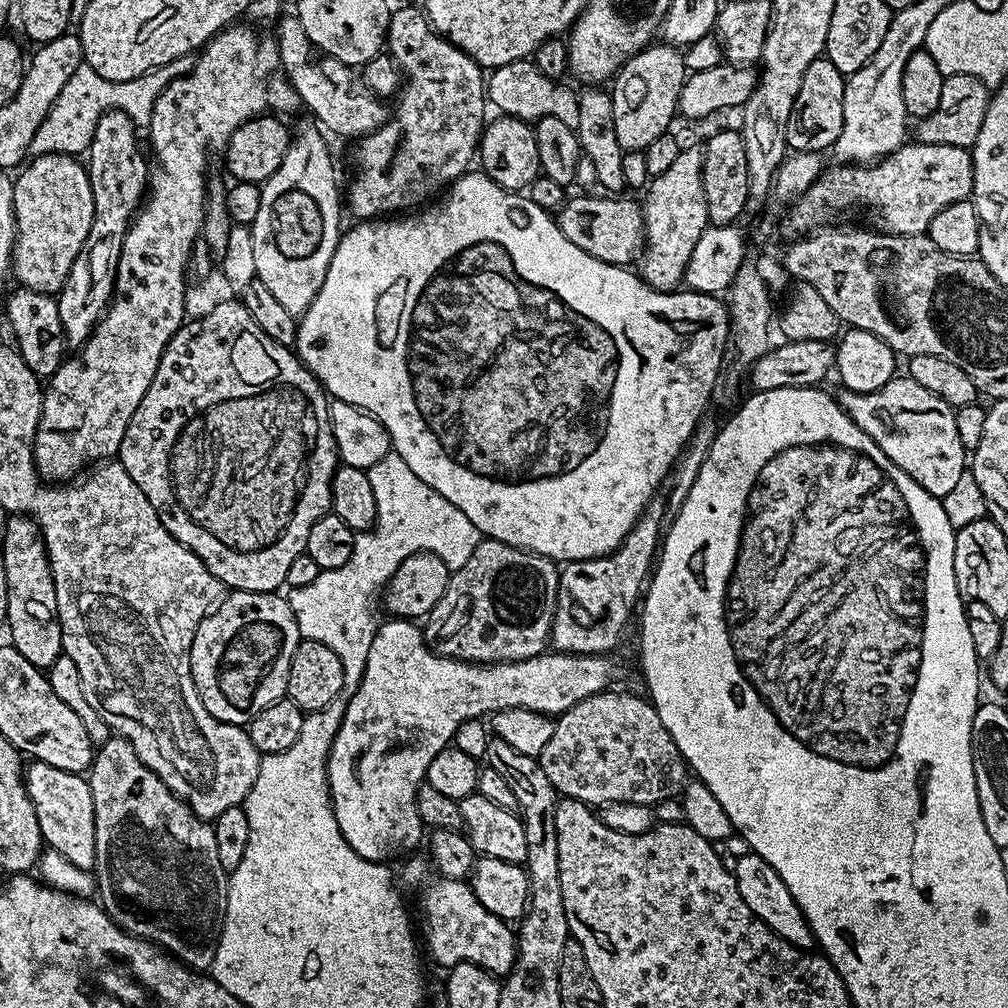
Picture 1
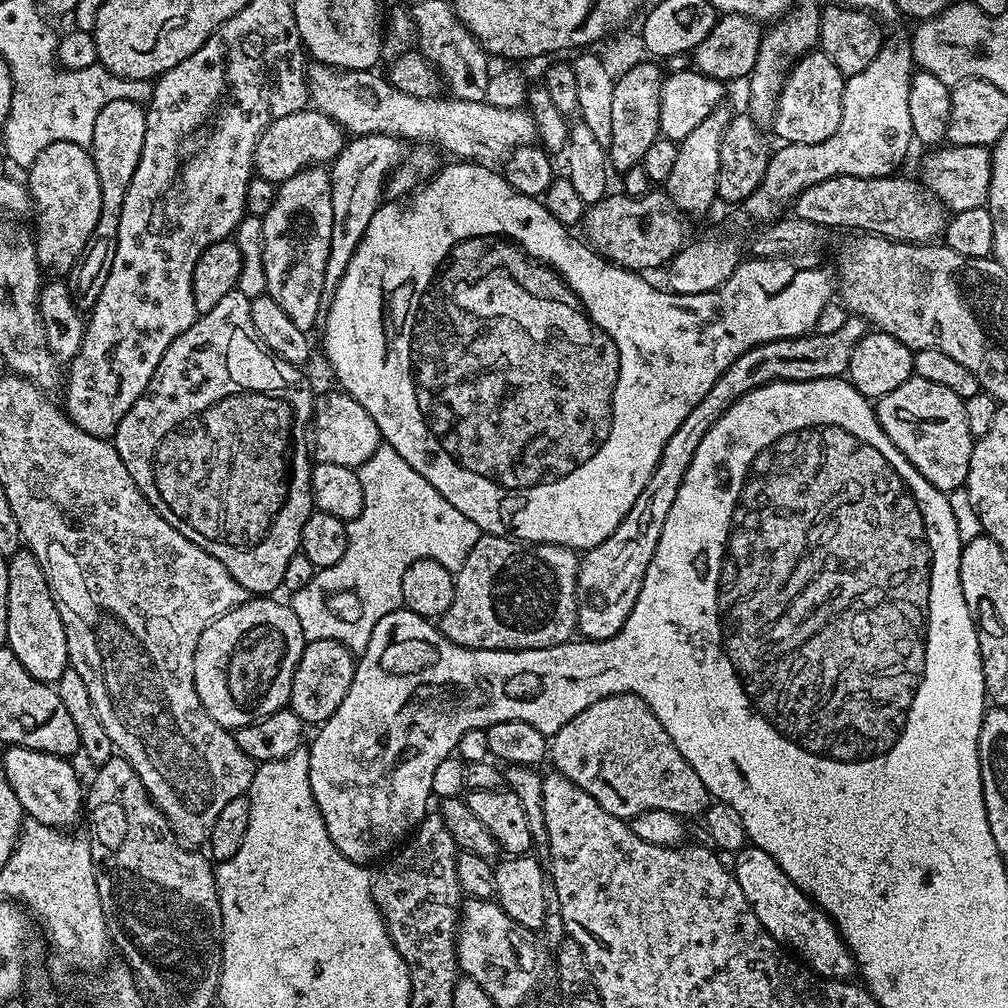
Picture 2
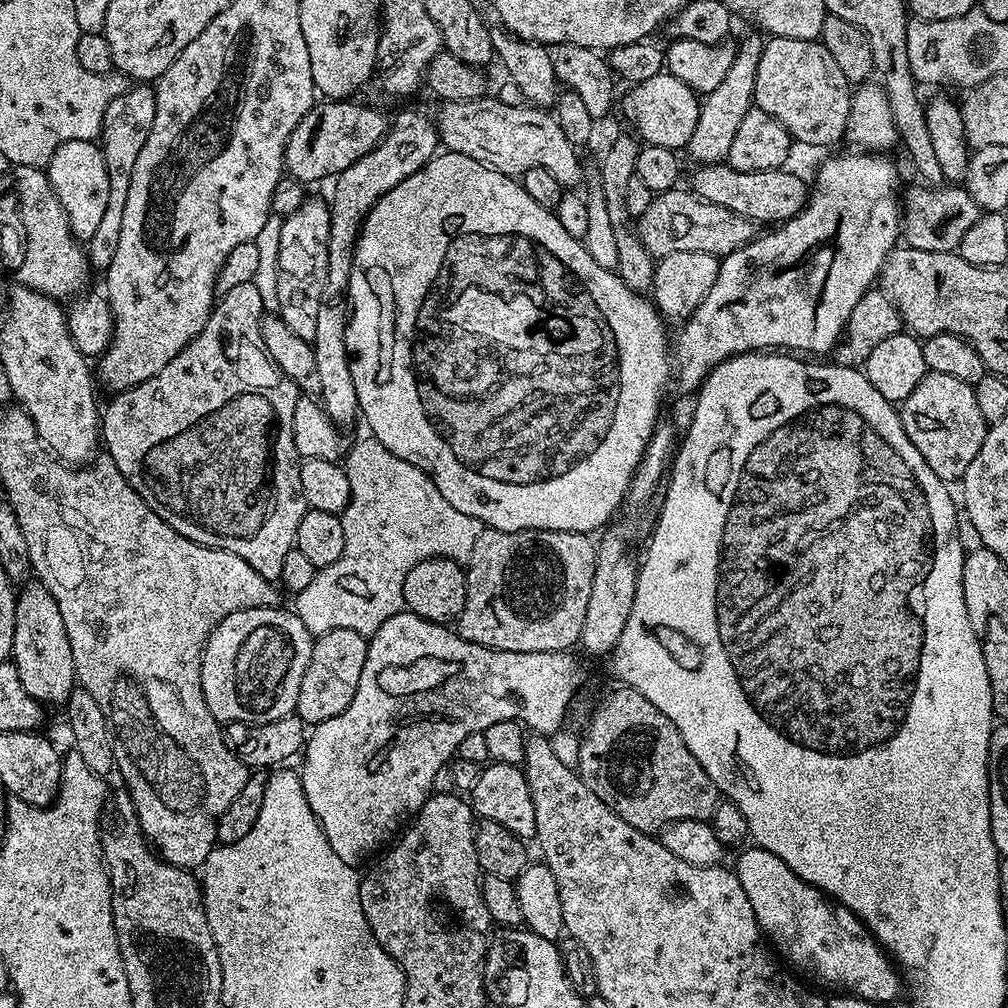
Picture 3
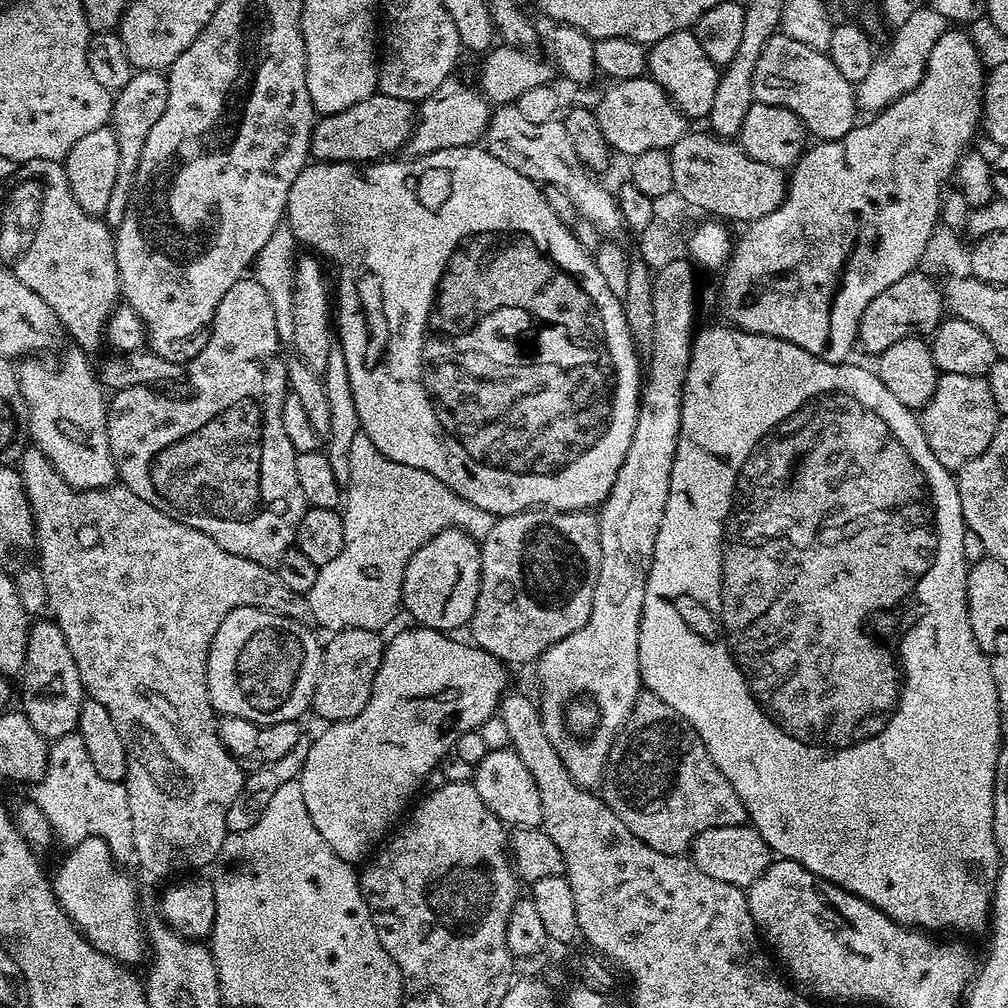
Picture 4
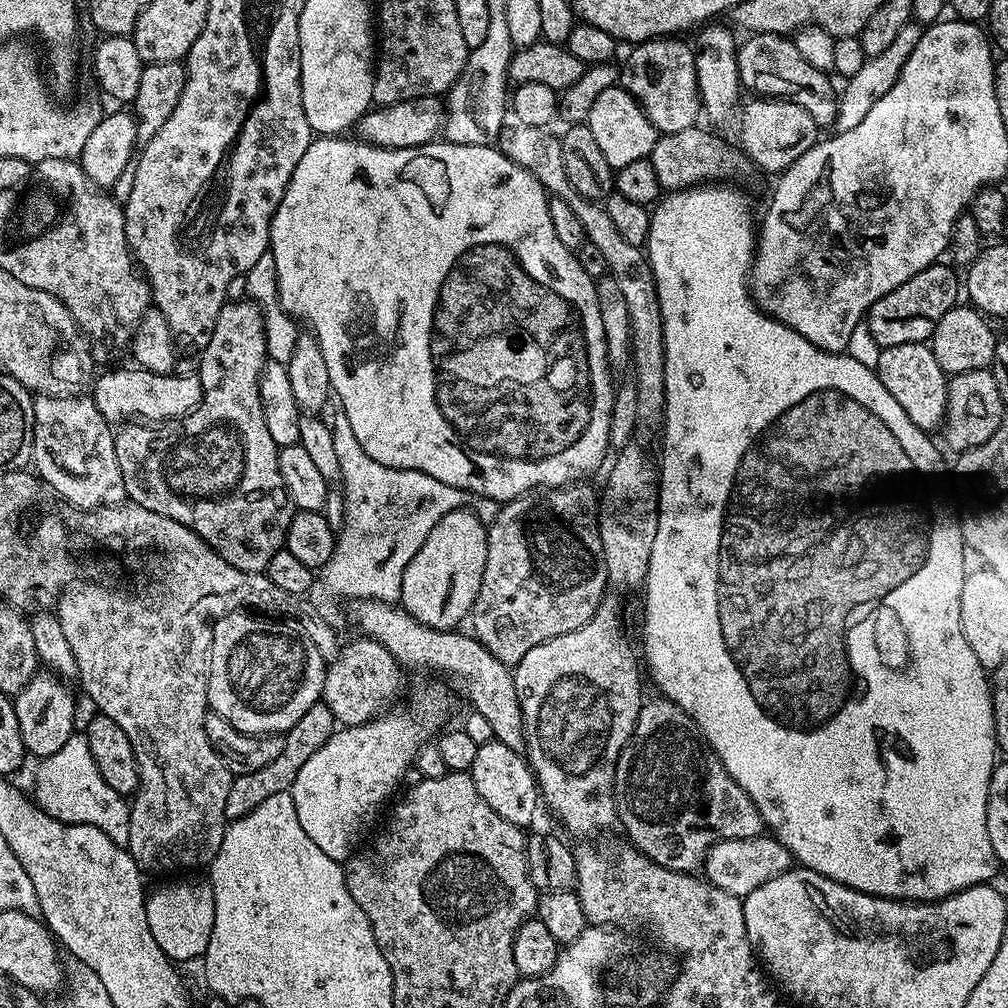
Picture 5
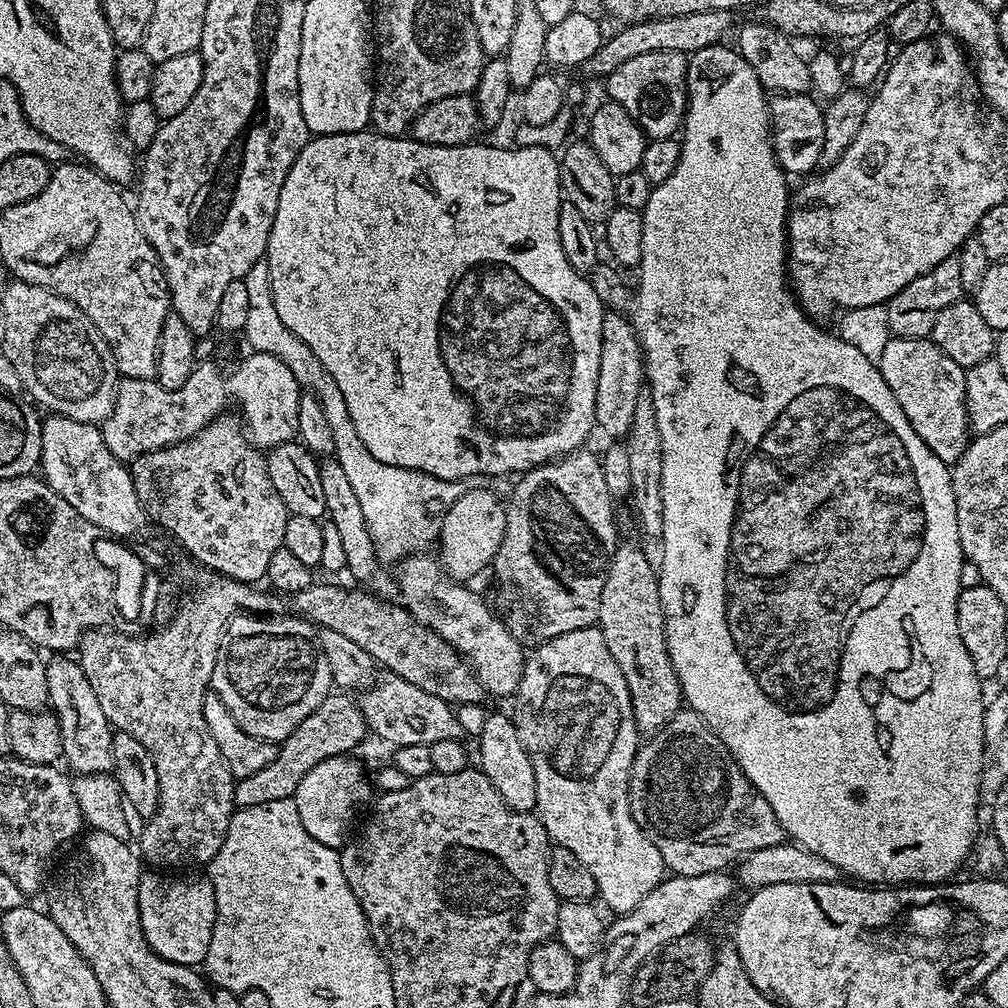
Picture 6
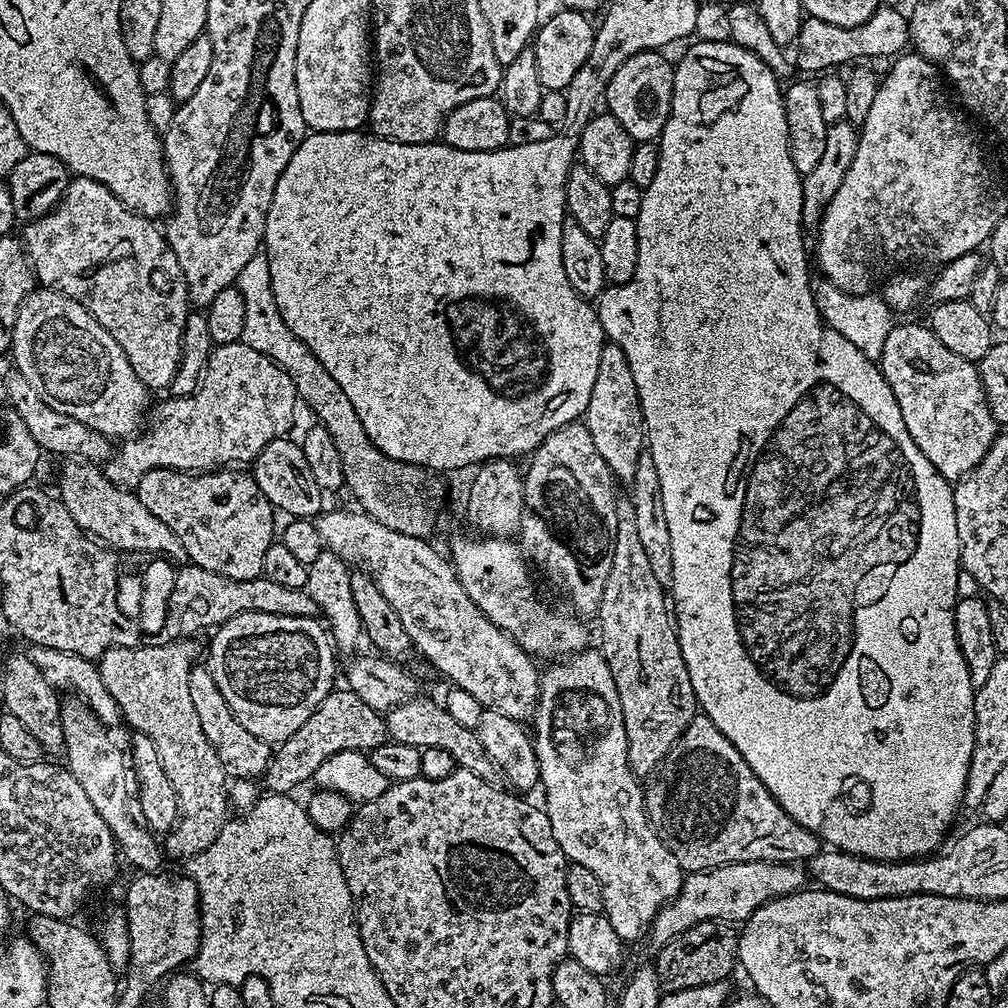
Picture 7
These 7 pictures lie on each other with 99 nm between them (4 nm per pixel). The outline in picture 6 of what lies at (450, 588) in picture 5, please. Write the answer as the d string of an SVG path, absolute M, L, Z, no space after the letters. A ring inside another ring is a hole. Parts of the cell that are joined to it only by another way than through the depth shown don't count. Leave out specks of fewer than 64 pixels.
M476 486L469 487L466 494L462 494L462 498L458 498L458 502L454 502L454 506L450 506L450 514L446 514L446 518L442 522L442 530L440 531L440 538L438 541L438 549L440 548L439 559L442 561L442 567L453 580L457 582L468 582L471 576L476 576L480 571L487 569L491 565L492 561L496 559L498 554L498 546L502 546L502 538L506 534L506 514L508 509L503 499L499 500L494 493L488 488L476 488Z

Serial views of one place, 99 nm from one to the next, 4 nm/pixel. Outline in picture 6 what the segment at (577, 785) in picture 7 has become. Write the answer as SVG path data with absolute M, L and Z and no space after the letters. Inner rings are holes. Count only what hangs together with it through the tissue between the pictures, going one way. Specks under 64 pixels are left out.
M599 627L567 632L562 640L535 645L527 653L524 673L514 693L514 723L534 766L534 812L548 831L549 841L570 850L594 874L596 891L599 899L604 899L605 909L623 914L634 910L666 876L658 846L654 846L652 836L640 827L630 810L628 787L638 747L630 690L626 690L626 678L622 678L622 670L618 670L618 662L614 662L614 654L610 654Z

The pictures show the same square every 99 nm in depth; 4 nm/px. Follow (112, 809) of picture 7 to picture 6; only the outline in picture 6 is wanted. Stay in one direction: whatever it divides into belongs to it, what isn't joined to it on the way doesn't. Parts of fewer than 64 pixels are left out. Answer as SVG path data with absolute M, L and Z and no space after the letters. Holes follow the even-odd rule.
M68 654L49 655L46 660L46 690L50 711L58 718L62 730L63 759L68 760L74 770L72 772L81 775L111 773L114 729L106 714L102 714L102 706L90 687L90 678L86 678L79 659Z

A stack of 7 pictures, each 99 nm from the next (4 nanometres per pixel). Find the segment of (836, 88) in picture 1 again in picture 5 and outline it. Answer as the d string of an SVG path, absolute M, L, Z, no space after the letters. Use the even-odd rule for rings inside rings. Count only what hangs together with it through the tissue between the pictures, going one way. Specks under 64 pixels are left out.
M758 32L747 37L748 41L739 45L736 61L738 62L738 70L740 71L740 83L745 89L748 88L760 98L775 98L777 100L789 100L798 106L802 106L802 110L806 110L806 114L810 114L810 118L814 118L814 122L818 126L835 125L836 123L836 102L838 99L837 89L832 89L832 76L827 72L818 70L814 66L810 66L810 62L806 62L806 58L802 58L802 54L798 54L798 46L787 35L779 32Z

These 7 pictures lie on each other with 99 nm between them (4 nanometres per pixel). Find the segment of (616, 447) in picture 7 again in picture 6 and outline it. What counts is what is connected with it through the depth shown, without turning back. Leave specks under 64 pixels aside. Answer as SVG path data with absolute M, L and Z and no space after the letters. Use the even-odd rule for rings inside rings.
M605 311L602 318L602 354L598 366L598 394L596 395L596 428L608 436L627 437L634 422L638 394L646 387L644 351L636 337L632 323L622 312Z

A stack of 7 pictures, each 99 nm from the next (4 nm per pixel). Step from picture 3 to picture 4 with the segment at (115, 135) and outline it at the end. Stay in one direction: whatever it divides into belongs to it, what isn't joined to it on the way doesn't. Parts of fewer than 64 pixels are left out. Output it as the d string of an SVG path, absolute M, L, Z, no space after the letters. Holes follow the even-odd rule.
M133 71L130 82L115 93L112 101L112 118L110 127L114 138L118 140L118 178L114 178L114 191L110 194L110 203L106 206L103 221L115 230L120 227L126 214L126 206L130 202L132 183L138 170L138 162L142 158L142 146L146 146L146 137L150 134L150 126L162 118L162 110L166 110L166 94L168 93L168 77L163 71Z

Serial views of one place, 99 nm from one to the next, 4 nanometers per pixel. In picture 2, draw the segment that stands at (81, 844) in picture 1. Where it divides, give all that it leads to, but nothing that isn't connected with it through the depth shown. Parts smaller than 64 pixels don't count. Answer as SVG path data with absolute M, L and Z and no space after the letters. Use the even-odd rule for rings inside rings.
M8 746L3 751L2 770L18 798L20 807L24 809L25 817L42 822L51 828L71 829L71 824L79 816L81 819L82 809L86 804L86 792L82 784L80 788L80 780L76 777L73 761L29 748Z

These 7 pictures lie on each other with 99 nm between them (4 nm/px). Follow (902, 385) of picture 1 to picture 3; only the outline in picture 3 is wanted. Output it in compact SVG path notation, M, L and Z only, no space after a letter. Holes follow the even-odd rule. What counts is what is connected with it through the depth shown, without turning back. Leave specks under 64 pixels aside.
M928 371L922 382L914 386L914 394L899 405L898 411L906 438L918 446L918 454L926 458L926 466L930 466L942 481L963 481L966 470L970 470L970 462L978 458L978 450L982 450L982 442L990 427L982 418L982 410L978 410L973 385L950 374Z

